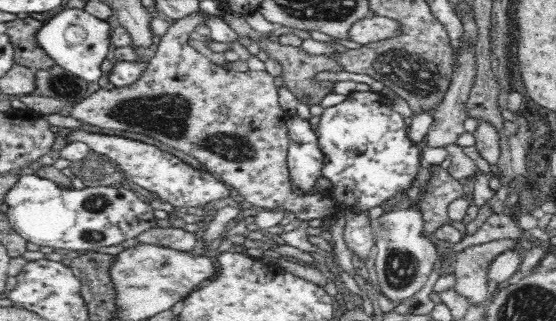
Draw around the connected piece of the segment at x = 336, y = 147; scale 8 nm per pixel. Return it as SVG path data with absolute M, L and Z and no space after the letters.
M356 90L343 102L324 108L316 132L323 151L321 176L332 183L328 194L335 200L339 212L349 207L369 210L397 192L413 188L411 183L423 168L422 155L419 145L408 137L403 119L373 92Z

